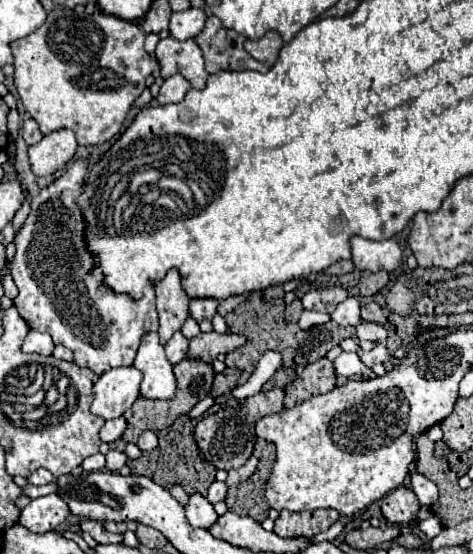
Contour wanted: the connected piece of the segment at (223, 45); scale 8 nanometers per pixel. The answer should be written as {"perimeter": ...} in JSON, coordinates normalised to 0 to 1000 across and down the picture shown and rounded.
{"perimeter":[[[442,31],[433,52],[412,67],[416,81],[429,92],[433,103],[433,125],[438,132],[459,132],[459,128],[518,128],[518,125],[539,125],[548,132],[564,132],[569,117],[548,114],[522,92],[514,88],[518,67],[505,63],[501,56],[488,56],[467,45],[467,34]]]}

